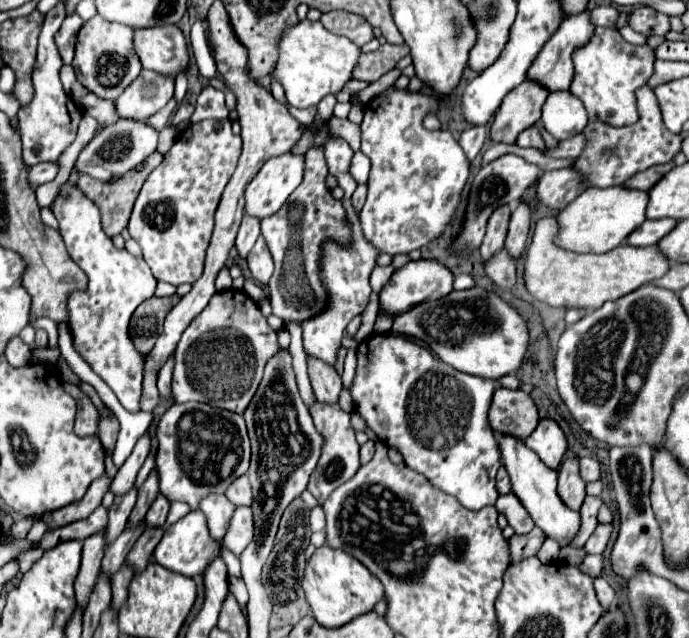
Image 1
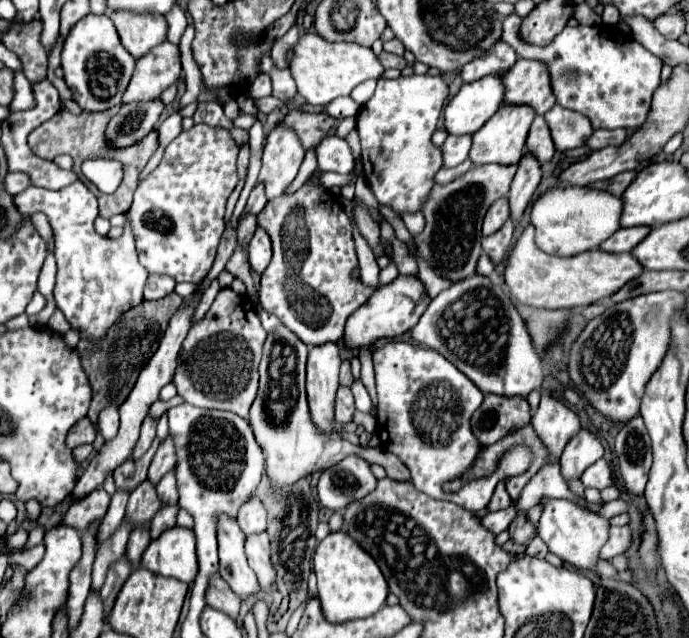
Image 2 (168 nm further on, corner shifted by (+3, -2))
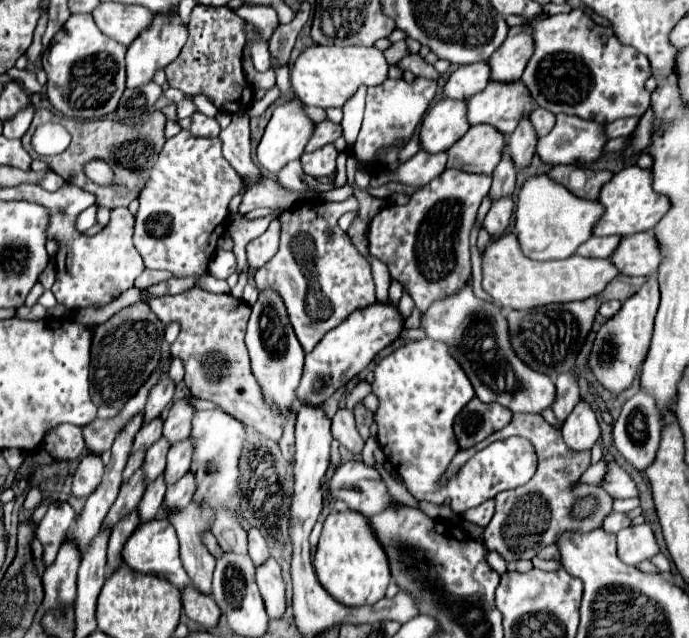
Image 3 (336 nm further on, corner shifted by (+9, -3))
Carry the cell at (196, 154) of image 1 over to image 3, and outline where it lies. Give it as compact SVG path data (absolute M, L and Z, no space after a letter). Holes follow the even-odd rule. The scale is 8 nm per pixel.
M187 131L167 139L149 181L139 195L135 247L147 269L165 269L175 277L203 275L217 241L227 231L229 201L239 193L241 179L223 159L221 143L213 137L193 137Z

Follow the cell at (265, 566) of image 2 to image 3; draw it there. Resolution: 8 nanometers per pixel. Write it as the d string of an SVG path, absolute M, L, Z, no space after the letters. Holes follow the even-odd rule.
M269 559L265 565L257 567L257 585L265 601L267 615L271 619L281 619L287 609L285 583L281 577L281 567L275 559Z

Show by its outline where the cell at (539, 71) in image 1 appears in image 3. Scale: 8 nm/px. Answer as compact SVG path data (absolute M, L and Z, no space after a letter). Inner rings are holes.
M495 83L473 95L467 103L467 123L473 125L491 125L505 137L509 137L521 115L531 113L533 103L527 87L523 83Z

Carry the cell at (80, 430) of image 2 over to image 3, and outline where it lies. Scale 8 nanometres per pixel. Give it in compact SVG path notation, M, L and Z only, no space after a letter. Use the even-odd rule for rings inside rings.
M69 423L55 427L55 431L49 431L45 435L43 449L57 461L77 459L85 451L81 427L69 425Z

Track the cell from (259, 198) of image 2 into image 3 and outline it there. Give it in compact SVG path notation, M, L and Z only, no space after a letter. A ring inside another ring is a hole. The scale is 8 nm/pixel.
M233 115L233 121L227 129L221 129L219 139L223 143L223 157L231 167L247 181L257 181L263 173L251 159L251 141L249 141L249 115Z

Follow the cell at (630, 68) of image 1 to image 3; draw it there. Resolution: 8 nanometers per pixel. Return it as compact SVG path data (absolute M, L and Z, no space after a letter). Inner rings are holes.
M571 9L571 13L551 15L547 19L533 19L529 21L533 29L533 43L535 51L523 71L523 85L527 85L533 101L551 111L551 113L565 113L577 115L581 119L591 119L597 123L613 123L615 119L643 115L649 107L649 91L645 91L645 81L649 79L649 61L645 55L637 53L631 47L621 45L621 41L613 35L609 27L597 25L591 21L583 9Z

